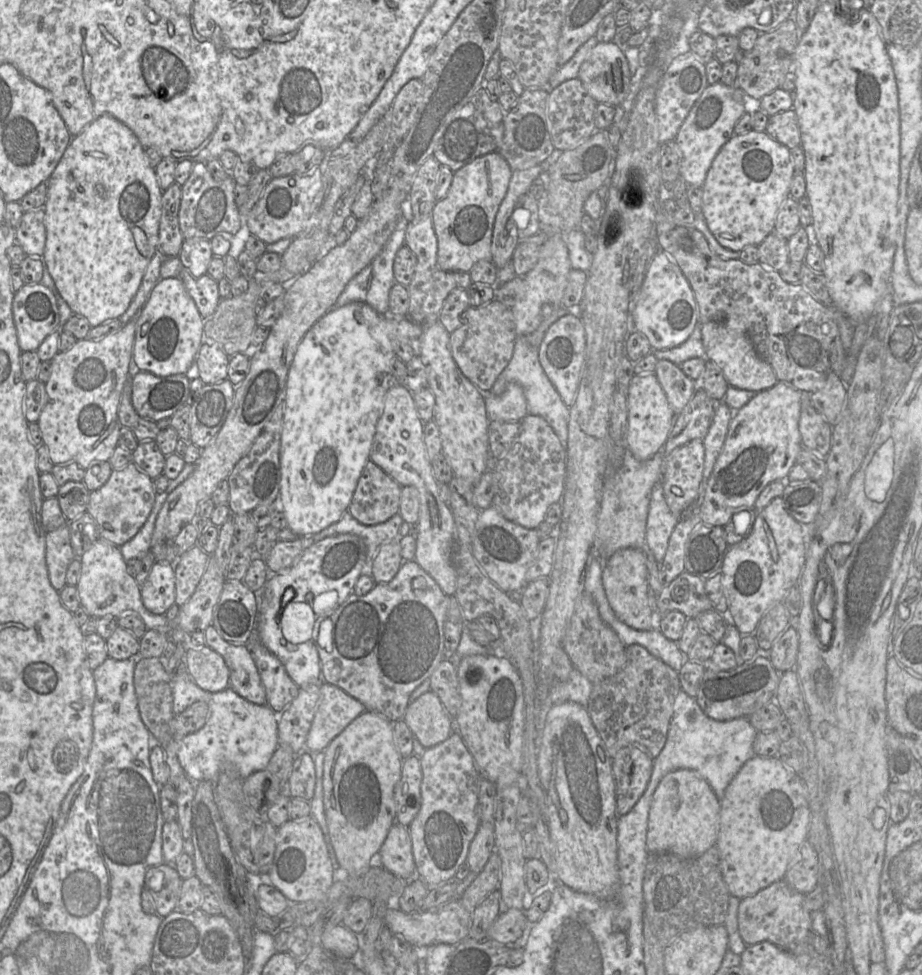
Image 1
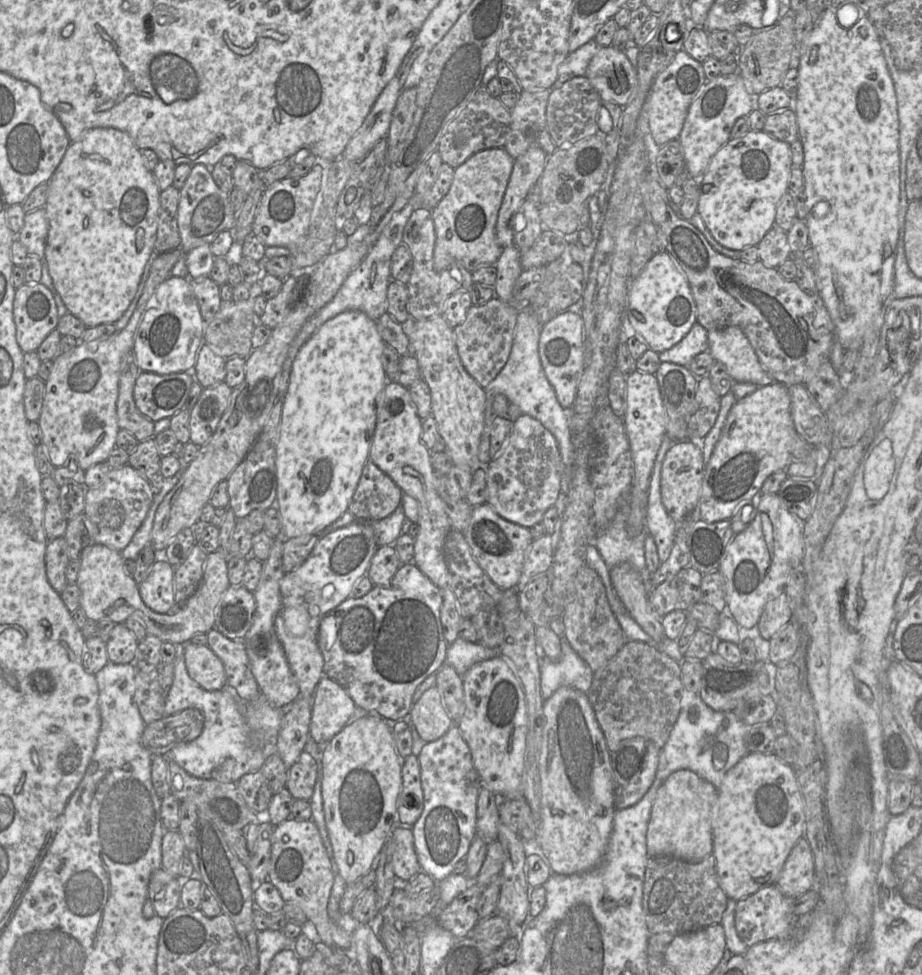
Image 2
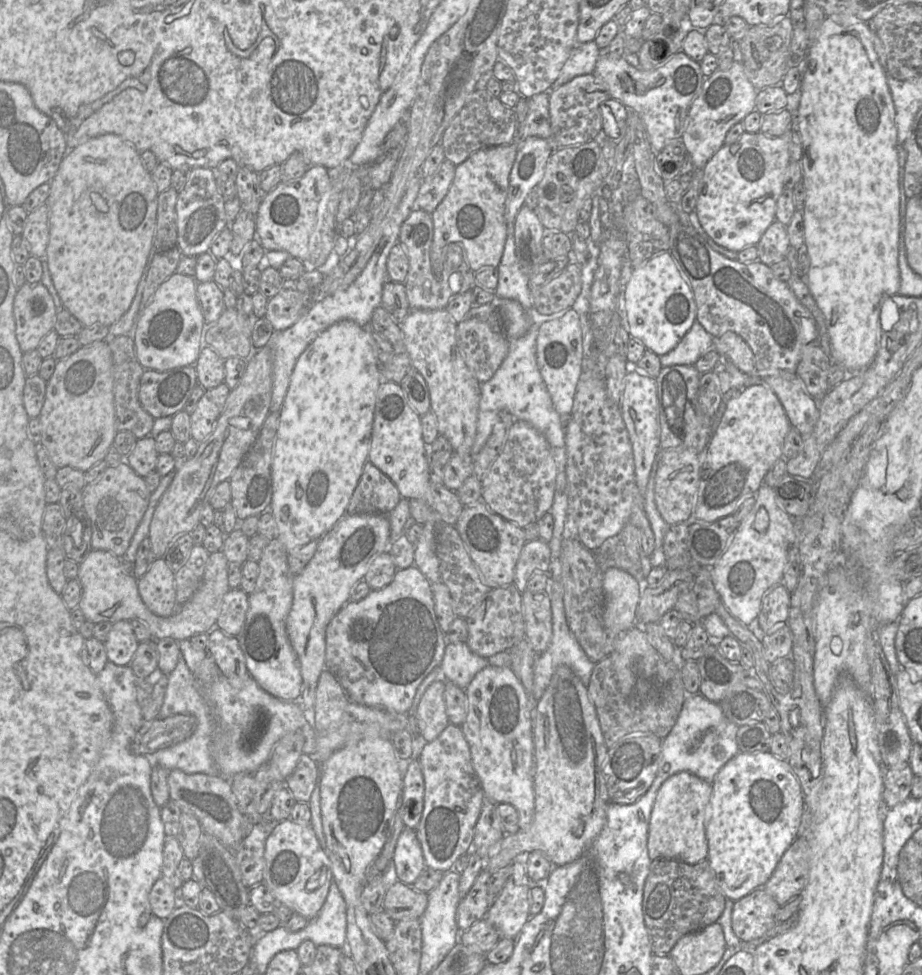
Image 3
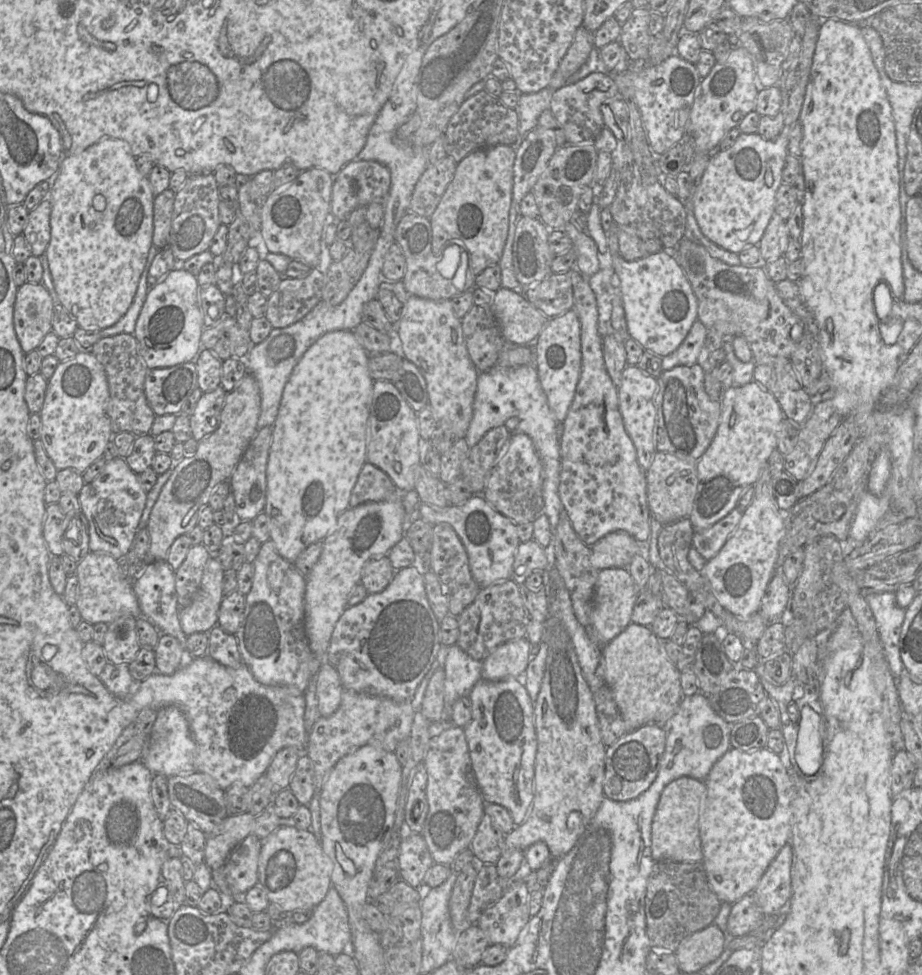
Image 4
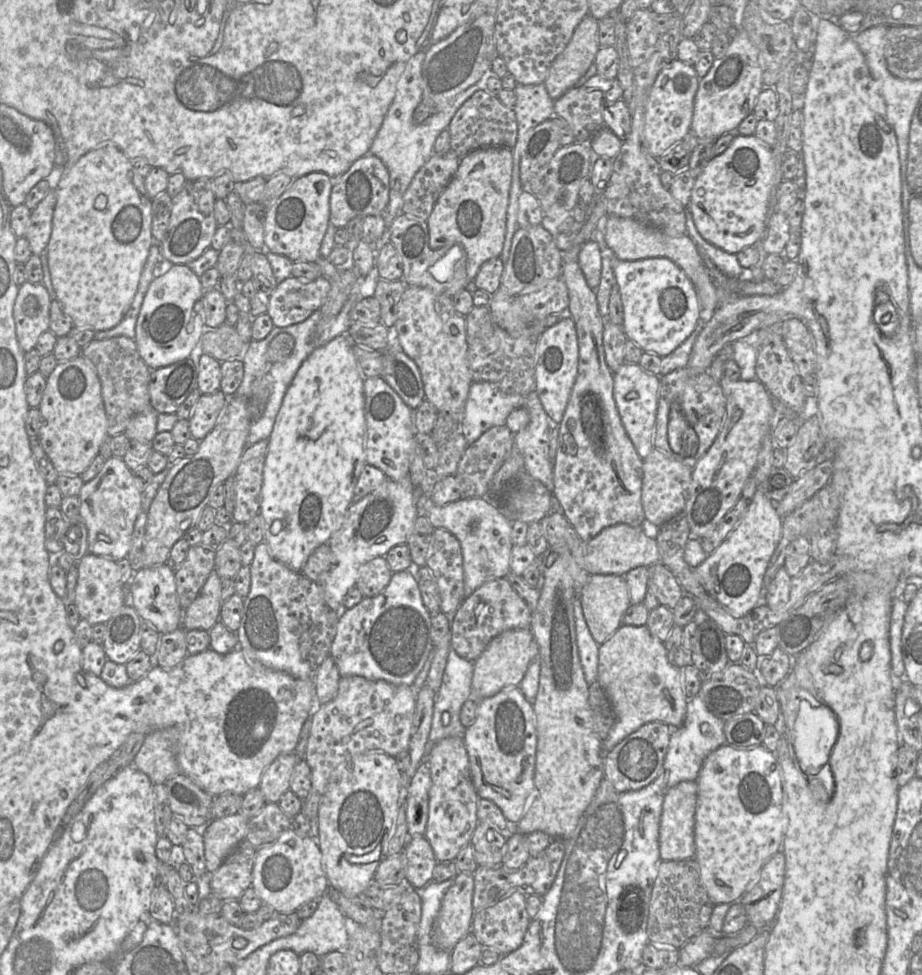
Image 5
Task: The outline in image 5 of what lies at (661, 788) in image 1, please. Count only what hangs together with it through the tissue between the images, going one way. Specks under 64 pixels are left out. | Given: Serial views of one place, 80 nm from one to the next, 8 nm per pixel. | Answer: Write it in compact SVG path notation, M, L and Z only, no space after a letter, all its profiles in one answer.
M682 781L666 793L659 826L659 853L662 861L694 859L696 851L694 825L697 797L697 781Z

